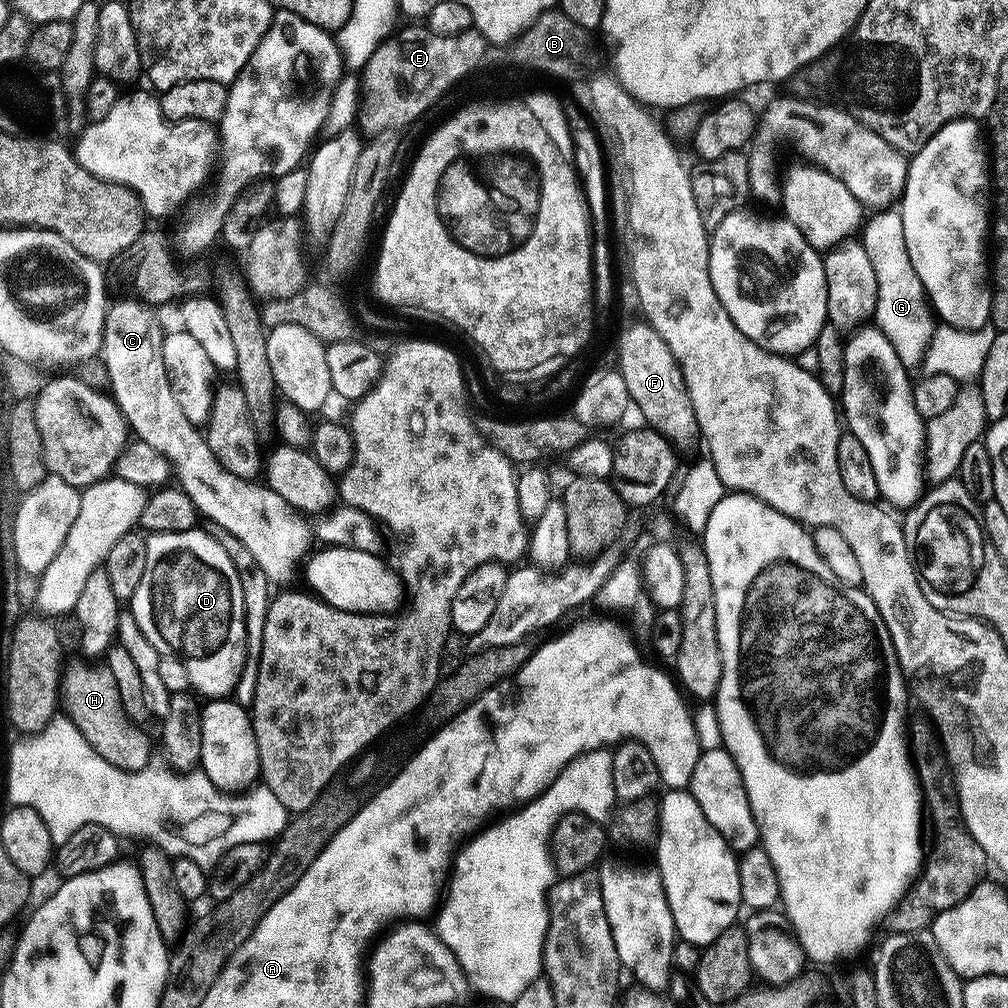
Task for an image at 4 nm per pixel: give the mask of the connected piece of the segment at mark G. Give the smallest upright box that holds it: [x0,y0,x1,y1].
[862,210,938,370]

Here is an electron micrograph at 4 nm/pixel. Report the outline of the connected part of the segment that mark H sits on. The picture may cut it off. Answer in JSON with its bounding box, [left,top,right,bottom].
[62,664,153,772]

